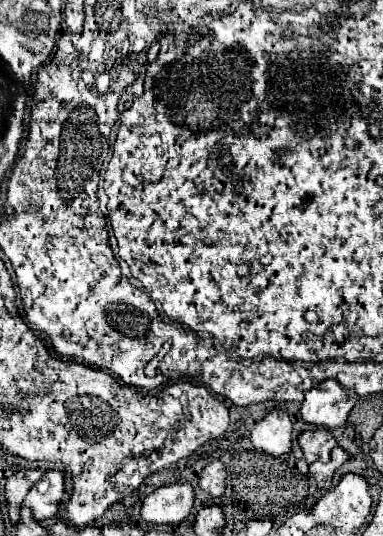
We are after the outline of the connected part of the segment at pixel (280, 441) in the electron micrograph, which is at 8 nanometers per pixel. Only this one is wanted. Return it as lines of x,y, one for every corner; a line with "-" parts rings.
271,410
261,422
257,422
251,430
251,442
261,452
271,456
283,456
291,452
291,434
293,426
289,416
283,410

